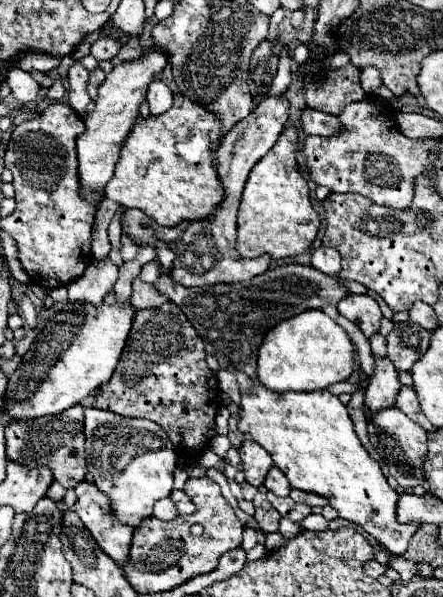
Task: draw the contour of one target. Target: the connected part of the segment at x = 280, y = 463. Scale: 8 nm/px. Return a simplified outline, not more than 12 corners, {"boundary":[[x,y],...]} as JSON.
{"boundary":[[327,390],[241,394],[293,488],[393,554],[421,528]]}

